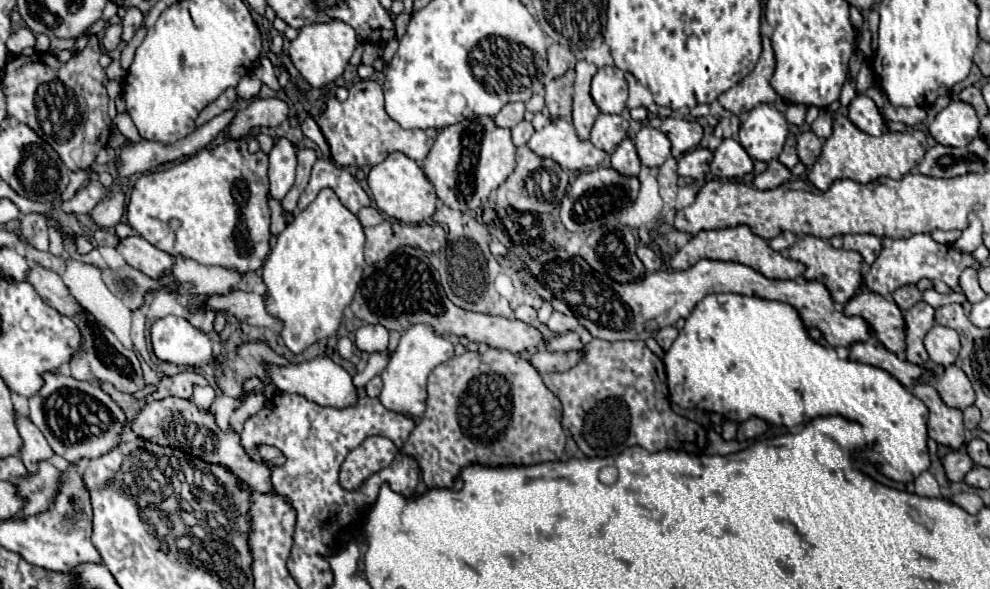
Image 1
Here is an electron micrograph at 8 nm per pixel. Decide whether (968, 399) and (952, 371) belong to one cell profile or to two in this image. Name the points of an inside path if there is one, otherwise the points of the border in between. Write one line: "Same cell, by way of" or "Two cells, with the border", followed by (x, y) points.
Same cell, by way of (965, 399)

